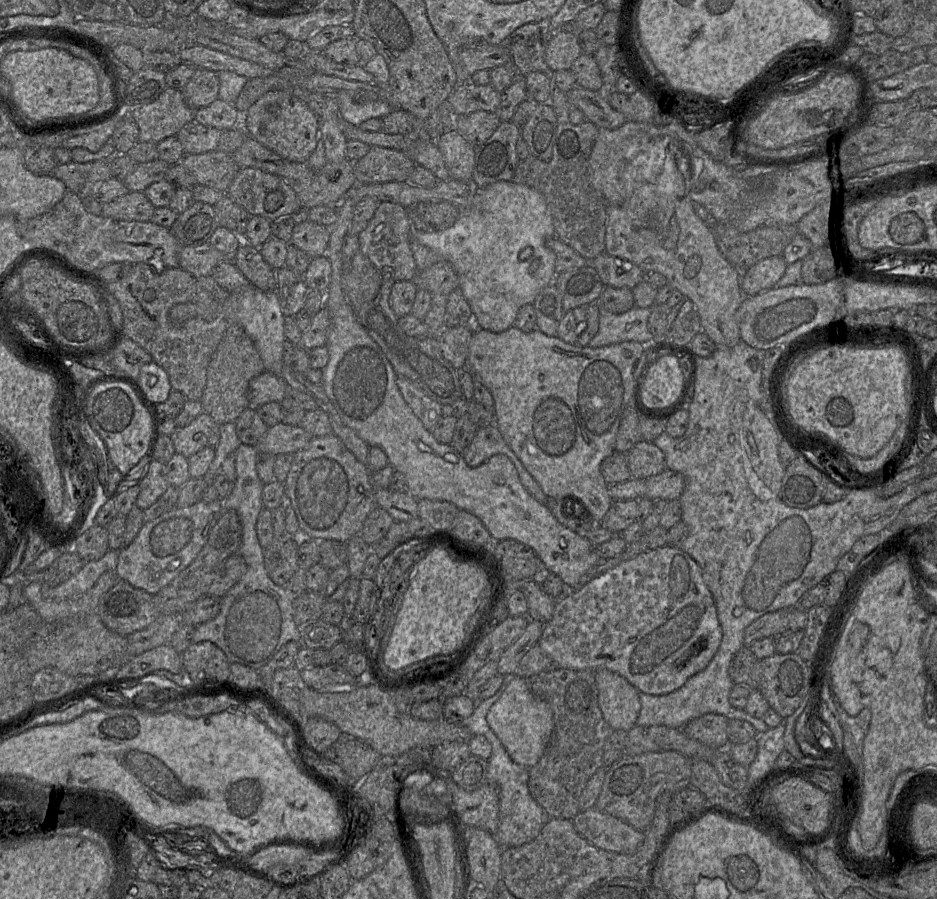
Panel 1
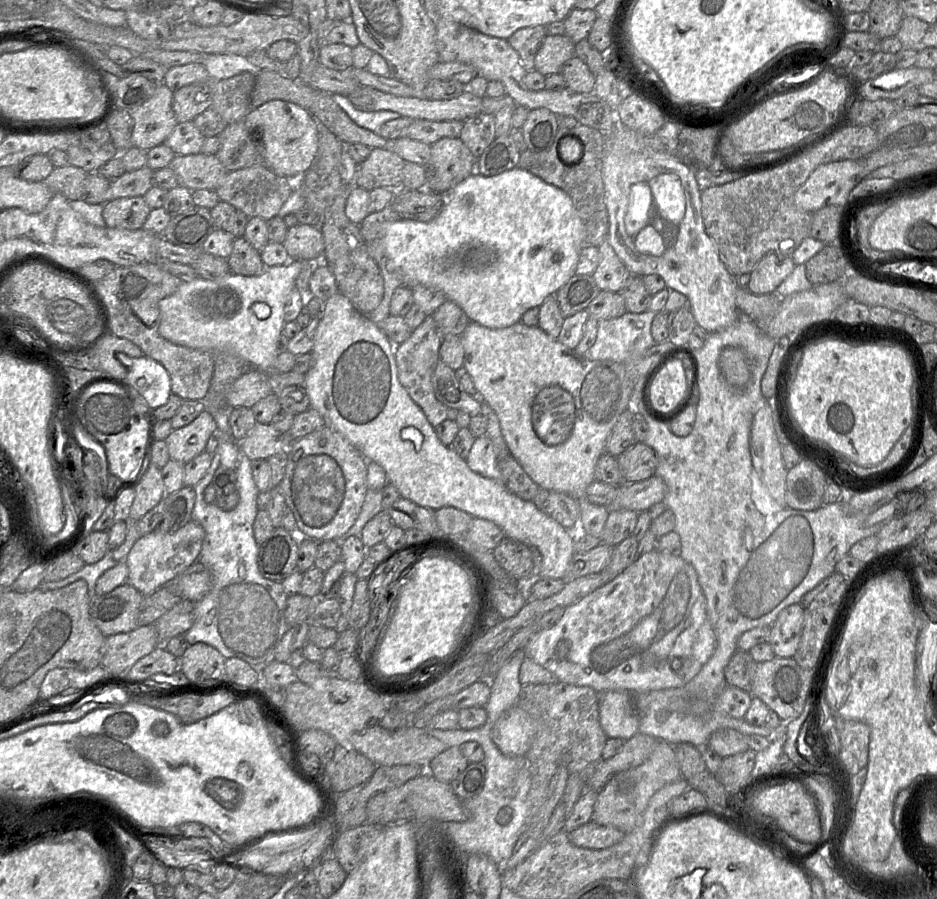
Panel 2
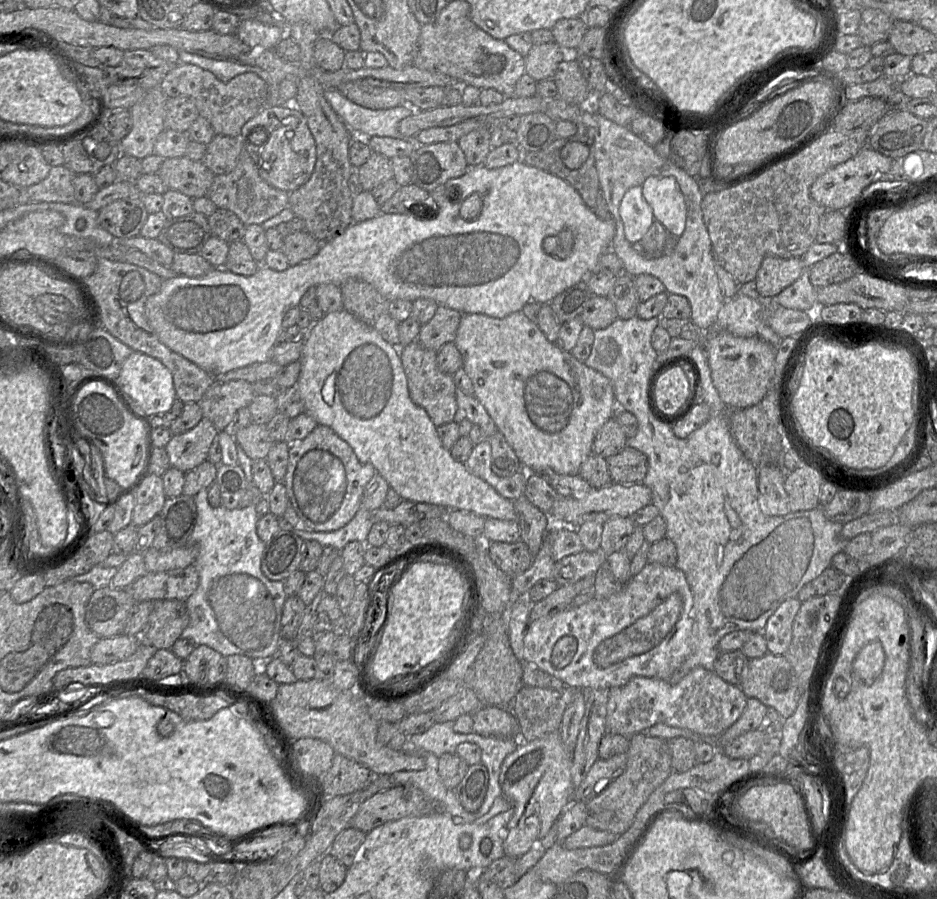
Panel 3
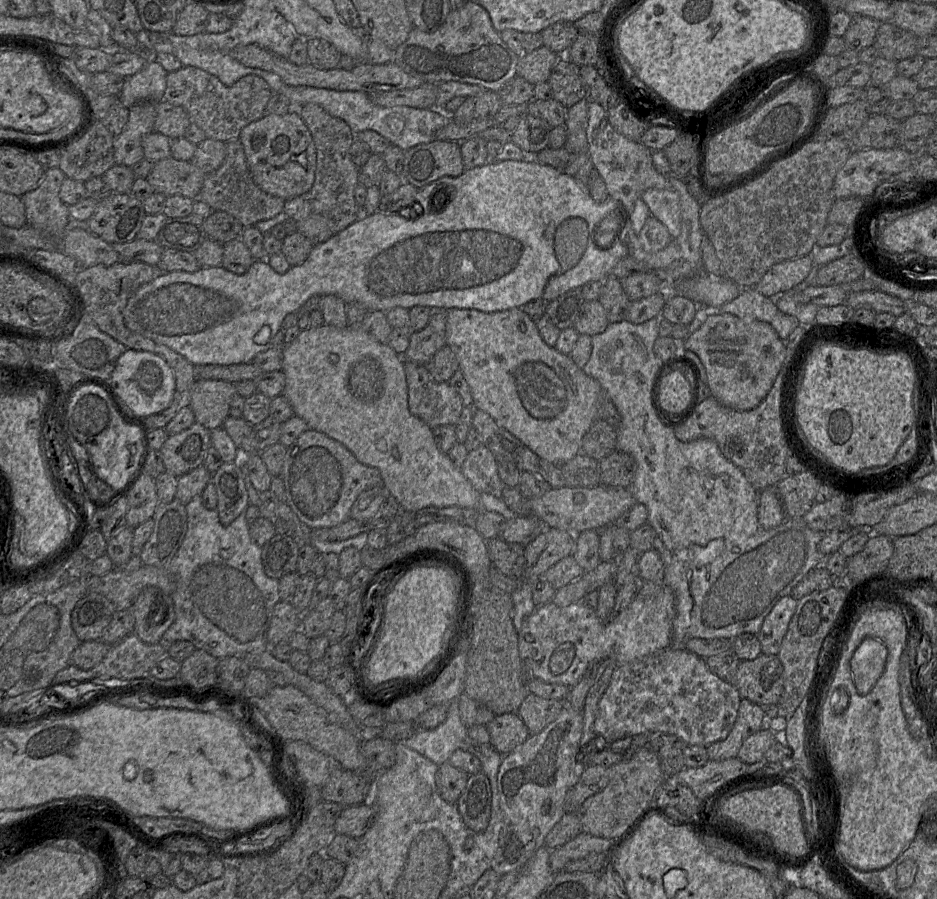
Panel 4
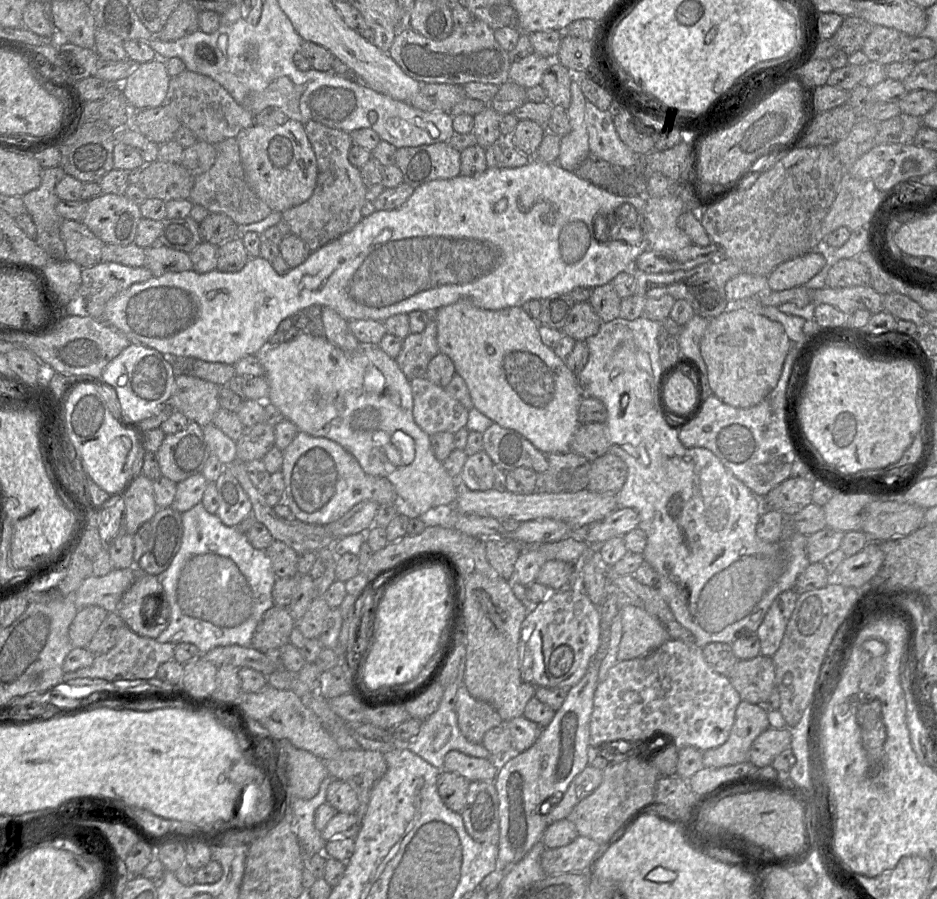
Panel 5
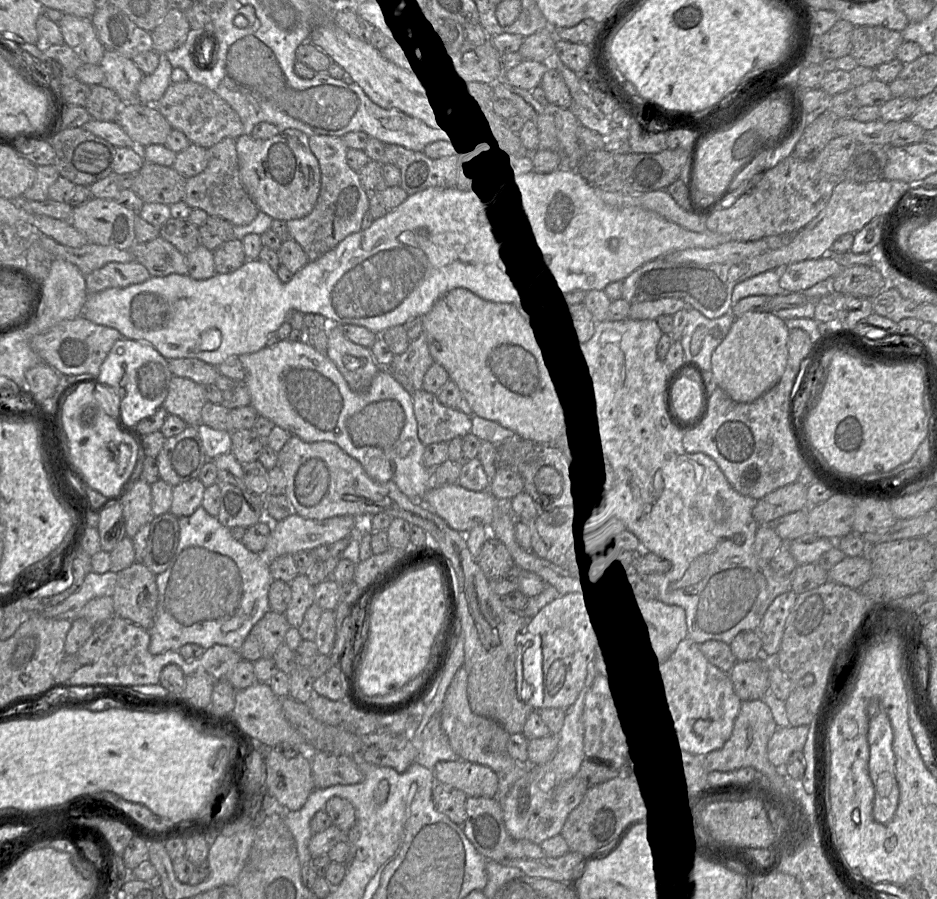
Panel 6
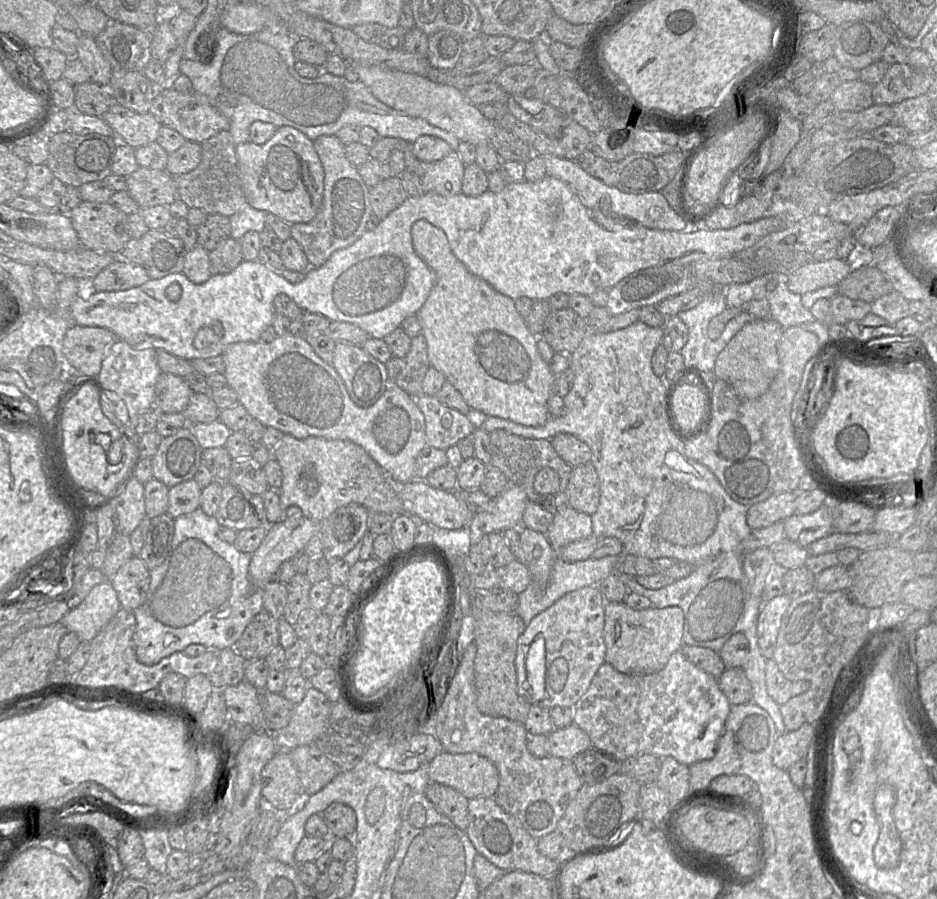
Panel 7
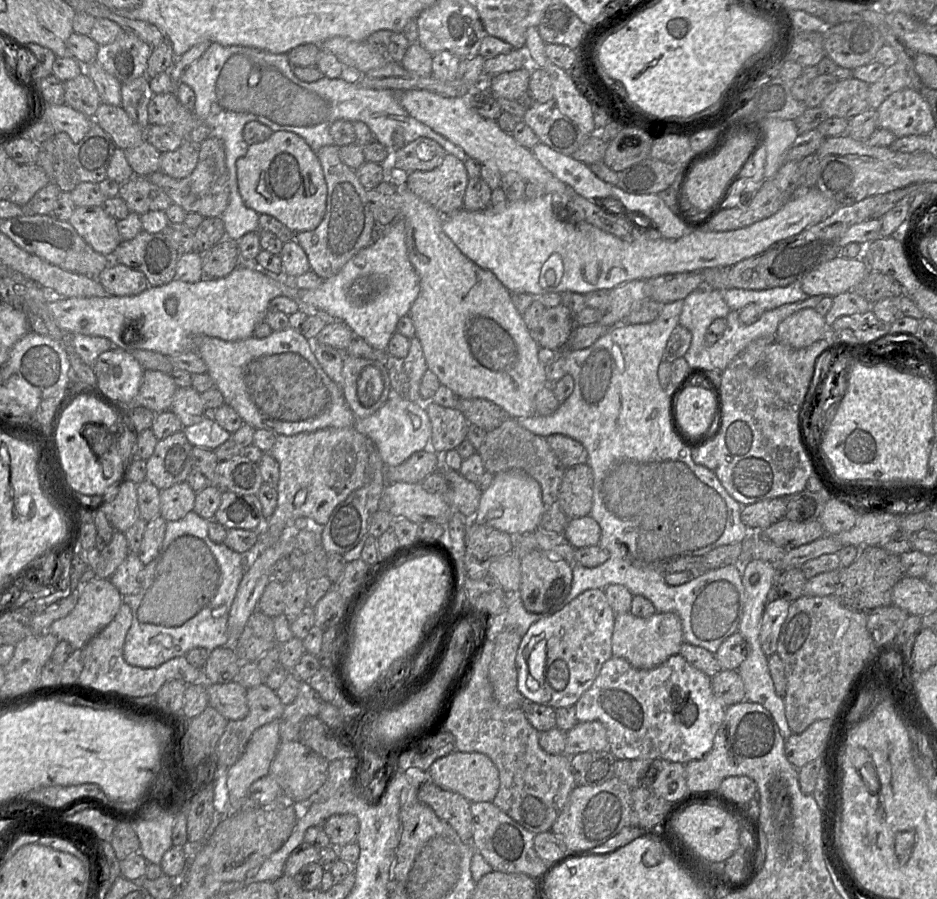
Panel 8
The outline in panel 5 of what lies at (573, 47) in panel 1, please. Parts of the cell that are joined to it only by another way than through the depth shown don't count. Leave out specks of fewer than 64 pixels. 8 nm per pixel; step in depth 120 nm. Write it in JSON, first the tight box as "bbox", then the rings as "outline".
{"bbox":[509,52,552,89],"outline":[[[534,52],[519,61],[515,61],[511,63],[509,69],[509,81],[526,89],[539,85],[552,60]]]}

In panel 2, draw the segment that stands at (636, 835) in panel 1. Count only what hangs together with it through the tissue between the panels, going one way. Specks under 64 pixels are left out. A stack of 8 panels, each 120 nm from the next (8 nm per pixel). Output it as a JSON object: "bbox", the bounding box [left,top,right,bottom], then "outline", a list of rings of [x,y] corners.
{"bbox":[568,821,624,850],"outline":[[[590,821],[568,833],[568,838],[577,847],[600,850],[619,843],[624,835],[616,828],[601,826]]]}

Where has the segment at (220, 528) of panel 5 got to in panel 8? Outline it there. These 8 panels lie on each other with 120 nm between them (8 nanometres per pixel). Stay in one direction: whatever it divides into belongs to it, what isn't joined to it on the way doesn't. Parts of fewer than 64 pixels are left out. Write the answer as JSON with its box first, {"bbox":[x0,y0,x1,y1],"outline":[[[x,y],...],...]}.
{"bbox":[123,511,246,668],"outline":[[[190,511],[179,520],[166,522],[166,531],[158,554],[149,564],[143,567],[141,586],[137,592],[123,598],[123,602],[128,604],[131,611],[131,624],[123,645],[123,657],[129,665],[140,668],[154,668],[172,658],[185,656],[193,648],[201,647],[212,651],[217,647],[229,645],[228,616],[246,569],[246,556],[233,551],[225,543],[213,542],[208,535],[208,526],[209,520],[200,517],[194,511]]]}

